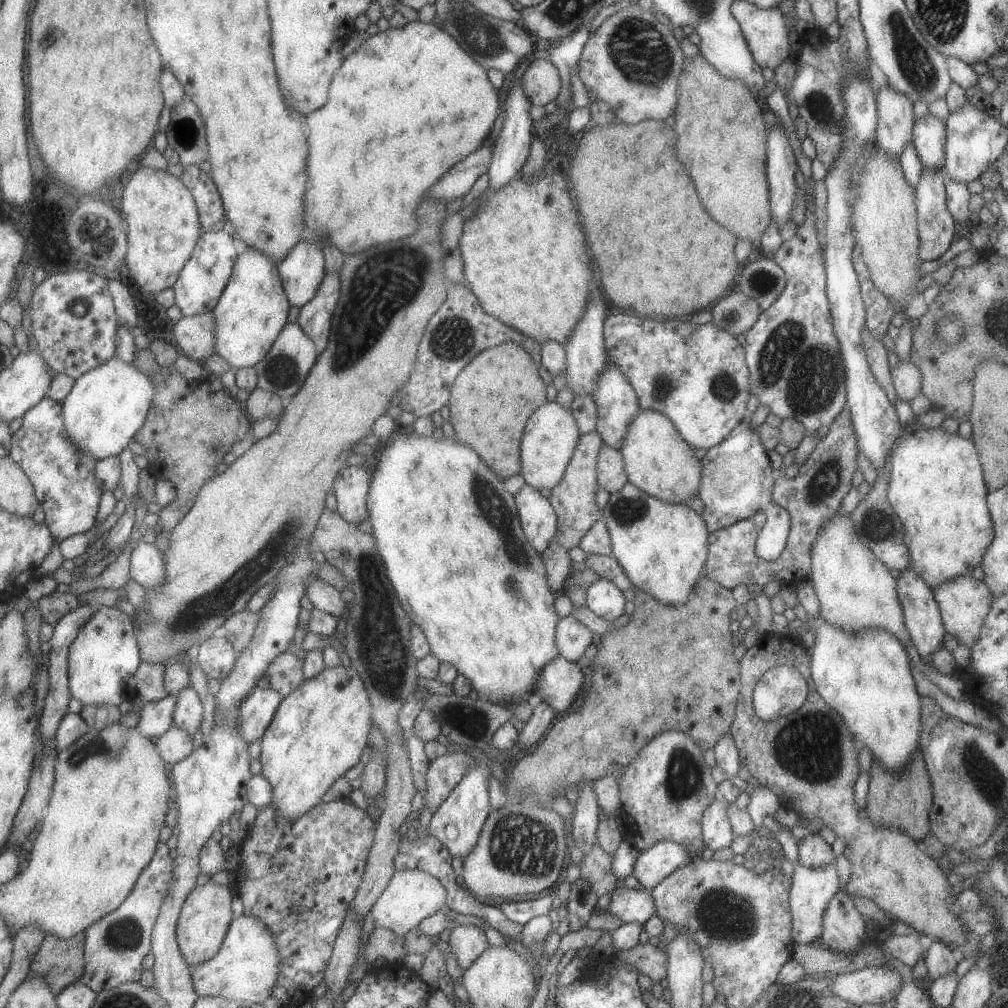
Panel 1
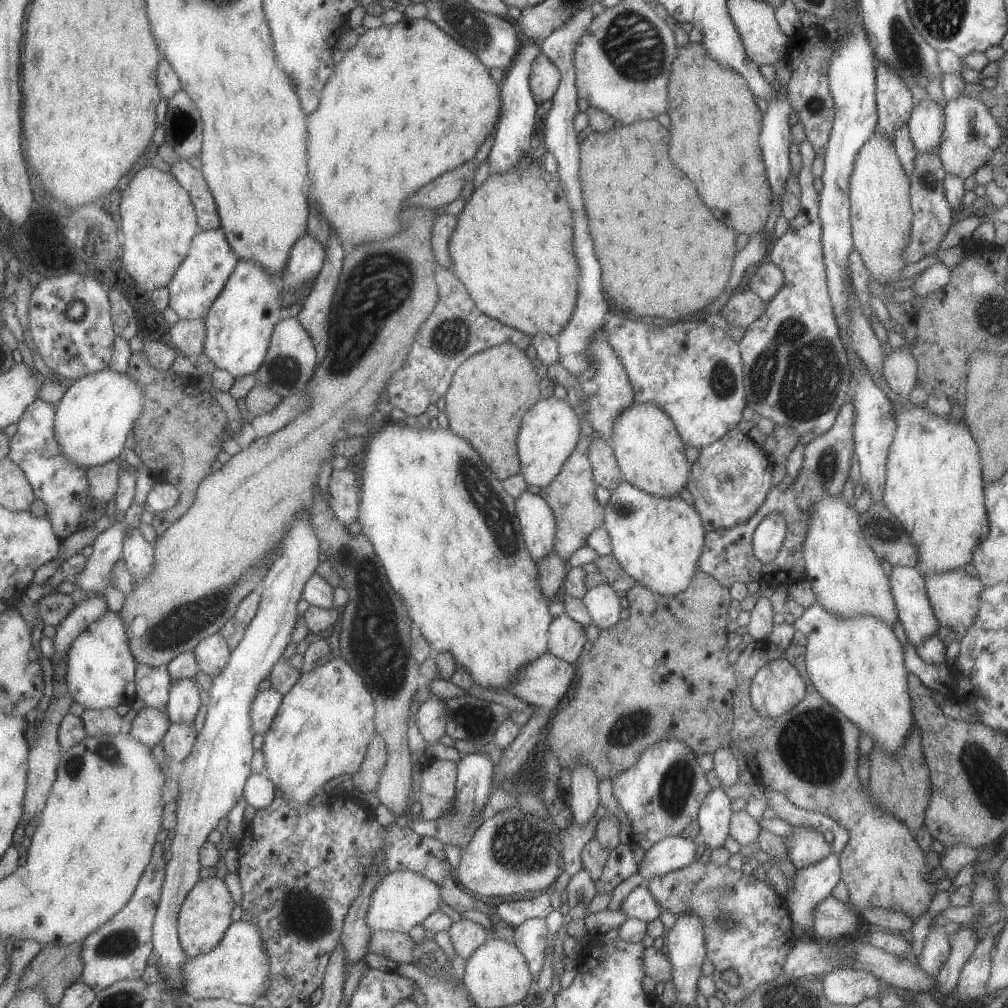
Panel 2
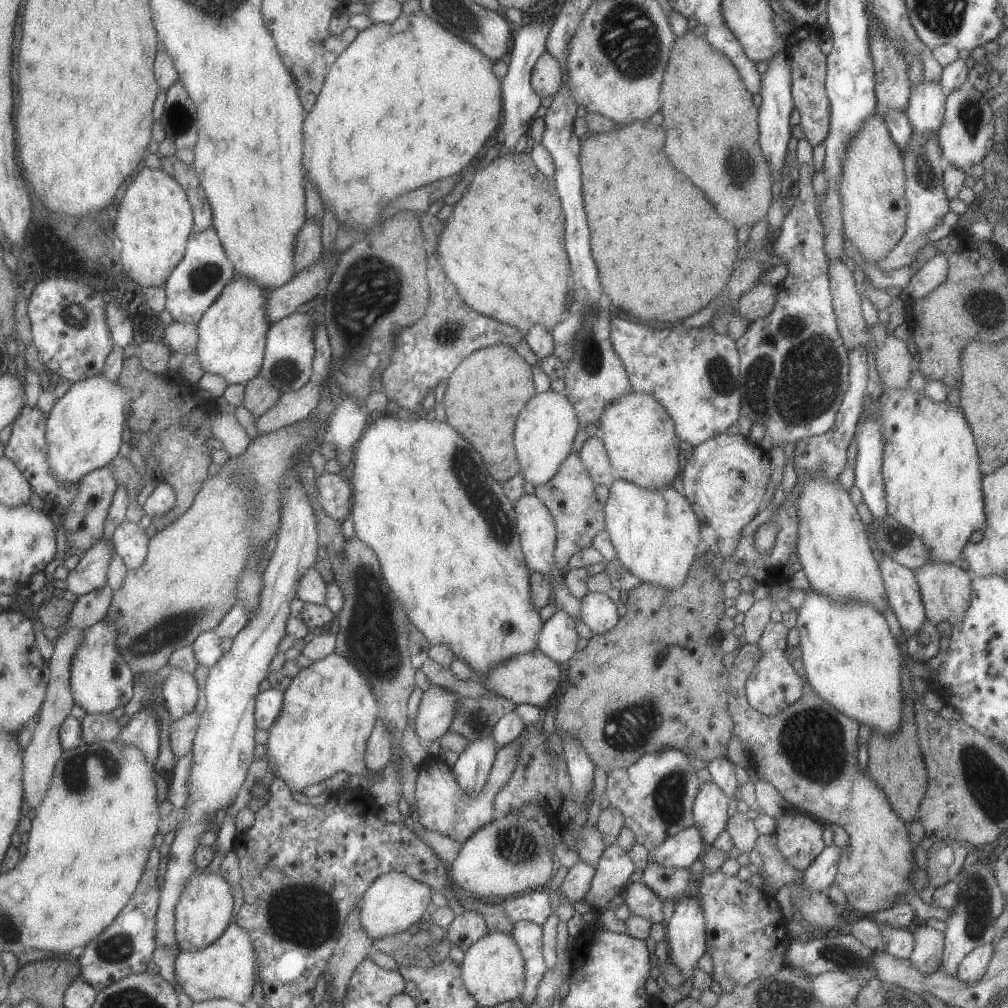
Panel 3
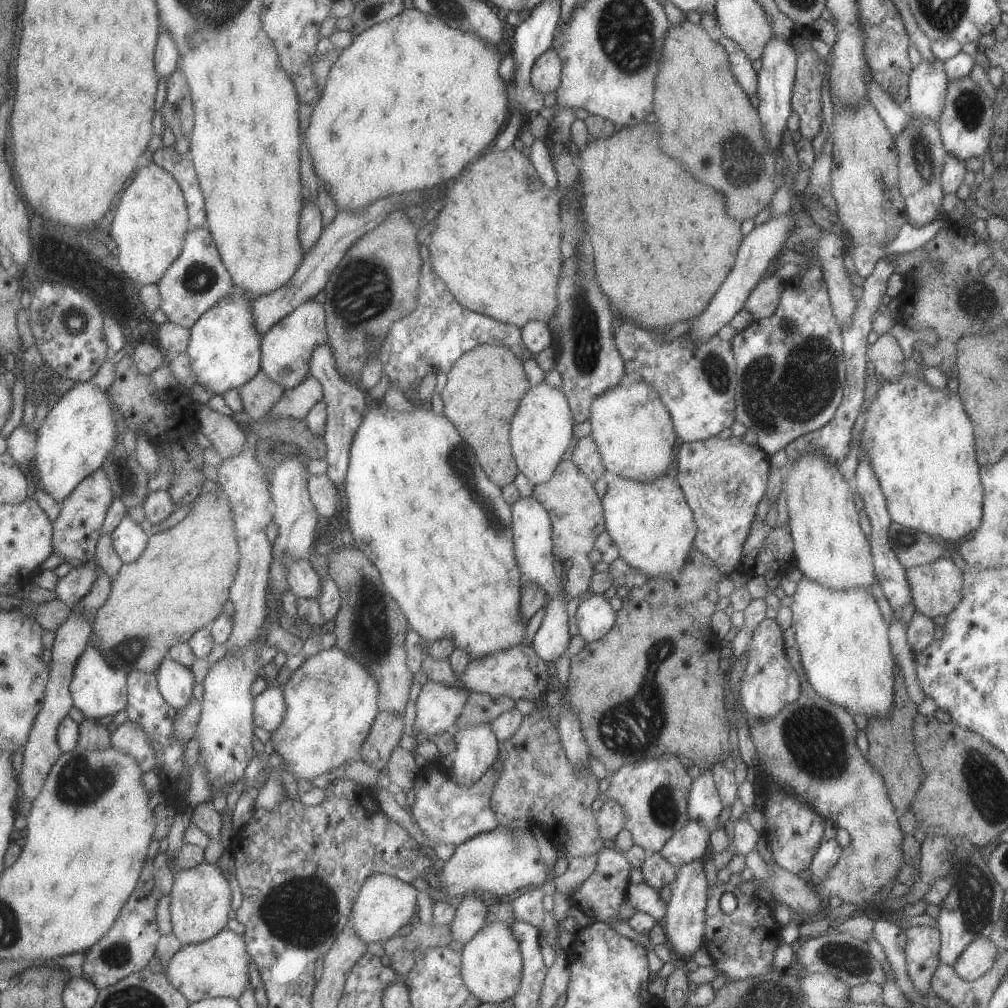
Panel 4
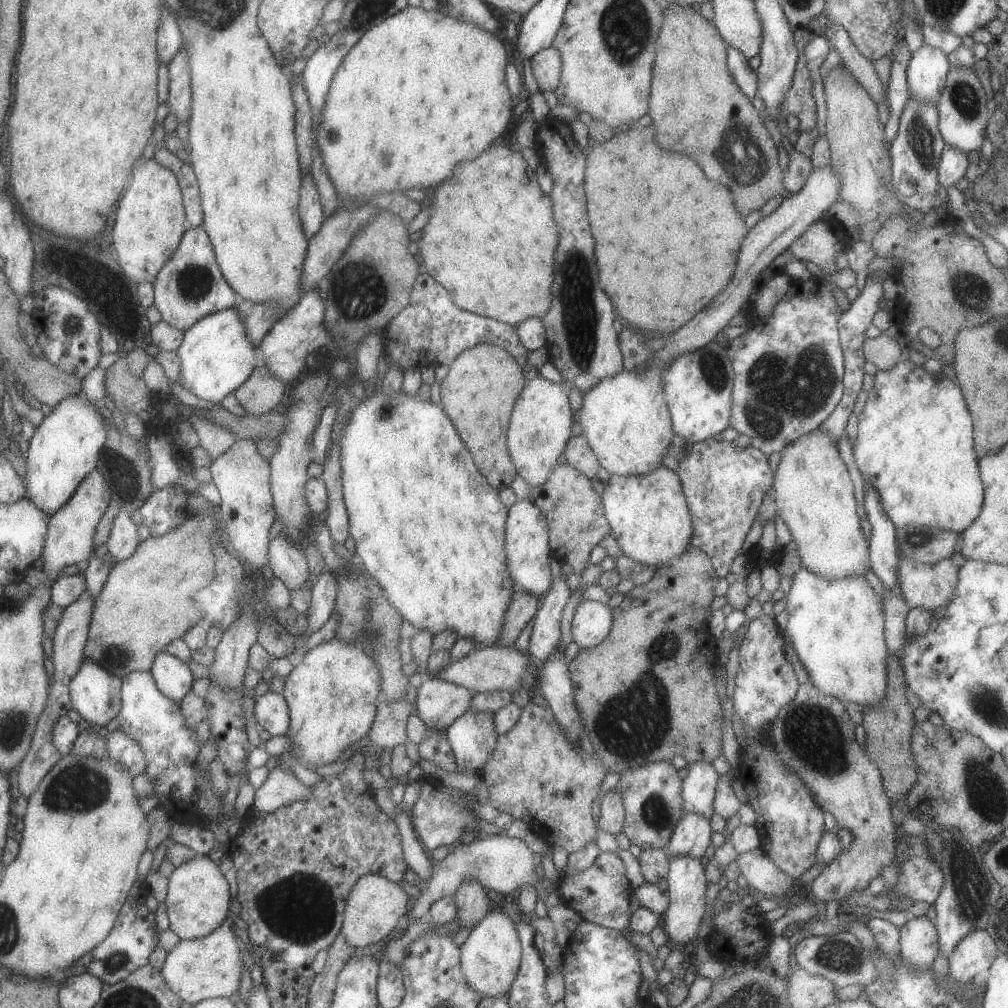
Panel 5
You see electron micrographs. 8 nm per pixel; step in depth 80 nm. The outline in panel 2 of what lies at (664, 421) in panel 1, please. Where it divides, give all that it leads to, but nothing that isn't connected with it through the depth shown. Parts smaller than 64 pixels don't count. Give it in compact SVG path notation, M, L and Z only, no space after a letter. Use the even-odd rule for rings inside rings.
M643 402L627 406L615 416L611 438L607 440L622 481L651 496L673 496L685 488L691 464L685 458L684 444L671 418L655 404Z

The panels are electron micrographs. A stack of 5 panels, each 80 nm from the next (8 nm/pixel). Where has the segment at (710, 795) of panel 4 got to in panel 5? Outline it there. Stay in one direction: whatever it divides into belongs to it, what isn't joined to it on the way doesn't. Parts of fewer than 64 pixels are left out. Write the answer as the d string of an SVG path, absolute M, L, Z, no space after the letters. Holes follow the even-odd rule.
M697 760L686 765L687 774L681 780L682 811L695 812L711 819L718 776L709 762Z

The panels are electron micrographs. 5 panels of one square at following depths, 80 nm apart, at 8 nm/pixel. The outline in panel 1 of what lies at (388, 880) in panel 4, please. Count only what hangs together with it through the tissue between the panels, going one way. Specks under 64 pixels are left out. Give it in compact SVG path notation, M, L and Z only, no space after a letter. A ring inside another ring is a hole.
M417 869L395 871L387 886L377 896L370 909L368 923L374 927L391 930L395 936L403 937L419 925L421 920L432 916L445 907L445 890L431 874Z

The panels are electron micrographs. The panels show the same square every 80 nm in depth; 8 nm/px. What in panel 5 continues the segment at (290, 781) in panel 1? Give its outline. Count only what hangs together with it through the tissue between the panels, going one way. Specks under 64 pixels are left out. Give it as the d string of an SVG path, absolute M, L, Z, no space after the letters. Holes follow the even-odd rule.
M334 637L307 650L303 659L293 665L291 672L285 677L285 685L281 692L289 716L289 726L284 734L289 746L284 748L282 756L295 758L309 769L338 761L347 748L351 749L355 742L366 739L376 712L380 680L375 660L369 658L359 644L347 644Z

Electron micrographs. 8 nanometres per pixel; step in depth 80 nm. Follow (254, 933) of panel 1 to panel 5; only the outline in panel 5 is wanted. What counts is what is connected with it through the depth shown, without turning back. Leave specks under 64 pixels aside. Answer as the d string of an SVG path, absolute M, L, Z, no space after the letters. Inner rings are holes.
M230 915L211 934L203 938L179 940L167 952L160 970L161 978L167 989L171 990L181 1002L193 1006L205 999L216 997L229 999L237 992L244 965L237 938L231 930L233 921L234 917Z

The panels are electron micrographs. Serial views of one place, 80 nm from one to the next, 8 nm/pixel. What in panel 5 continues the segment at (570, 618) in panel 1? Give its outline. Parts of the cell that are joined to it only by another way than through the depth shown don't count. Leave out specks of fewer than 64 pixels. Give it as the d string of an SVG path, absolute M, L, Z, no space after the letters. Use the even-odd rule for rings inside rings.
M556 559L550 560L550 572L552 582L549 591L543 595L543 600L539 610L533 616L533 630L529 638L529 649L527 654L532 659L541 663L549 654L559 647L561 632L559 630L559 616L563 612L563 606L567 604L571 596L569 586L561 575L562 564Z

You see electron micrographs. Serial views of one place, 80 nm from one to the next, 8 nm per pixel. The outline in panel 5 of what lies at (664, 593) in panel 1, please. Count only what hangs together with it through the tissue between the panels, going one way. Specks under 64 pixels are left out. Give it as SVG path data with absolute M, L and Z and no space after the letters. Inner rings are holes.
M660 465L643 476L610 475L600 500L611 535L633 562L657 568L677 560L690 544L691 520L674 470Z

